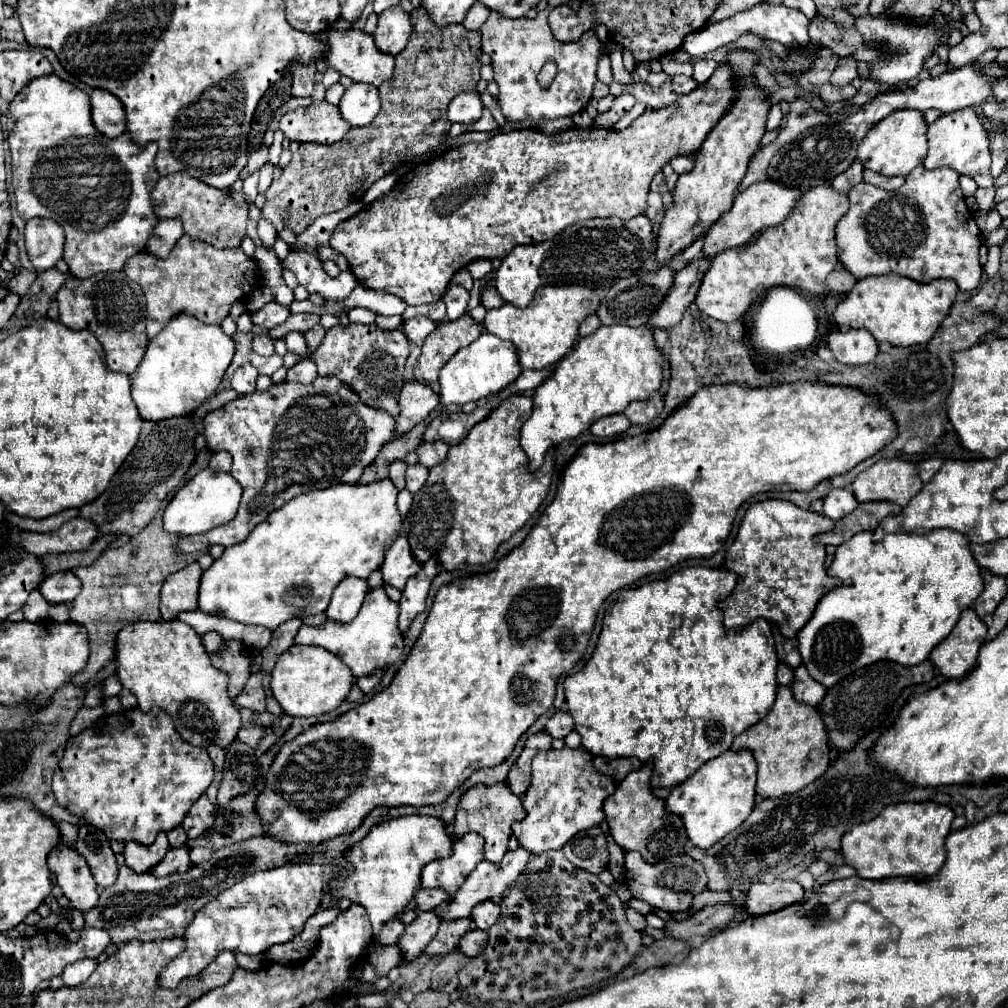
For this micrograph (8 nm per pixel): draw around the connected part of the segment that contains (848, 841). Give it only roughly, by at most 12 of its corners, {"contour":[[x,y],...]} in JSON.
{"contour":[[892,804],[842,838],[860,878],[932,876],[954,810]]}

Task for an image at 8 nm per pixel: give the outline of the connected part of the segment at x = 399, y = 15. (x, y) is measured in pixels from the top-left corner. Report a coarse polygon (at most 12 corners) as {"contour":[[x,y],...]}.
{"contour":[[400,6],[378,16],[376,46],[398,54],[412,34],[410,14]]}

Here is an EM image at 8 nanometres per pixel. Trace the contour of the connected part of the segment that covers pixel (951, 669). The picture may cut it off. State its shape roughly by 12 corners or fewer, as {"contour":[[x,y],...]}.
{"contour":[[968,608],[930,654],[946,676],[968,674],[986,624]]}

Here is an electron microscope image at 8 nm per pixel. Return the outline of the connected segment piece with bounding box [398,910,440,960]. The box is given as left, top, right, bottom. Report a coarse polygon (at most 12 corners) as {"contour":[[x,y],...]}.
{"contour":[[436,910],[418,912],[406,926],[398,948],[408,960],[418,958],[436,936]]}

